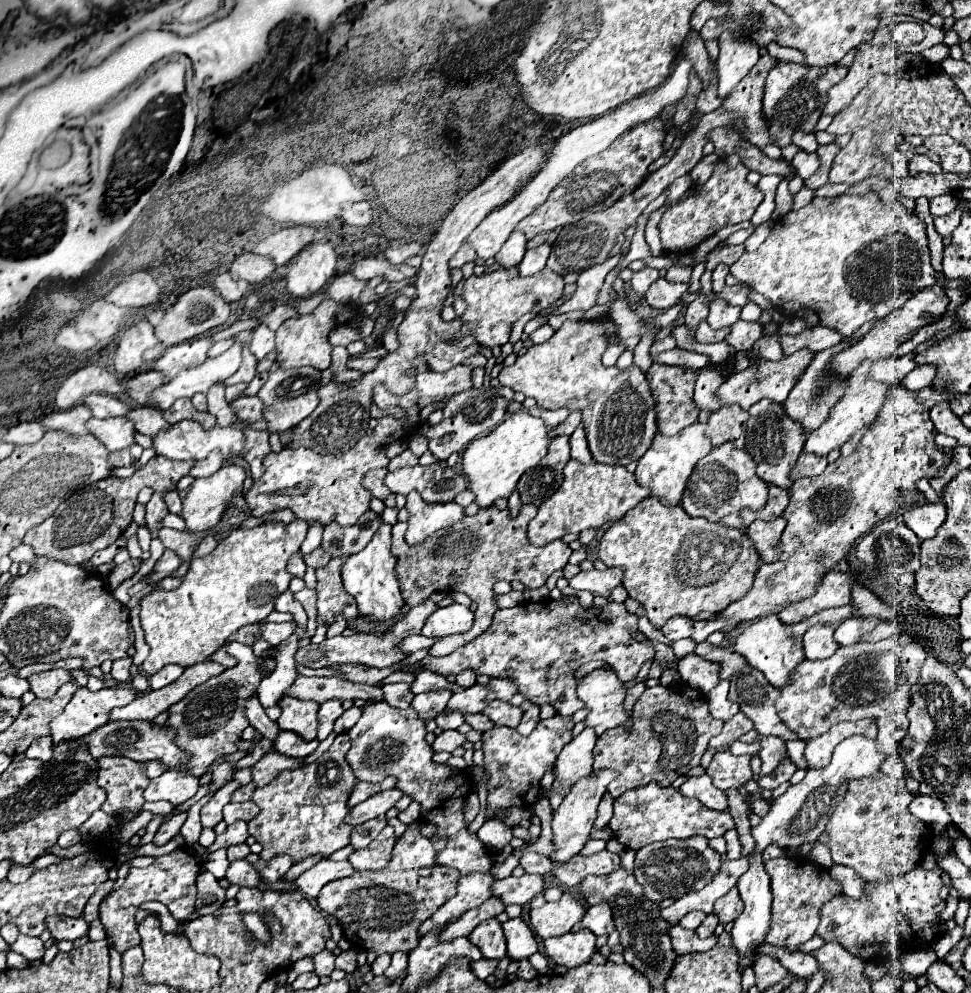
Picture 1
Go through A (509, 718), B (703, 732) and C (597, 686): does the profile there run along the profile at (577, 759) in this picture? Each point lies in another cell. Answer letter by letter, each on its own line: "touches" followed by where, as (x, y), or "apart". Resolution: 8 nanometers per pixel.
A: apart
B: touches (593, 755)
C: touches (593, 730)

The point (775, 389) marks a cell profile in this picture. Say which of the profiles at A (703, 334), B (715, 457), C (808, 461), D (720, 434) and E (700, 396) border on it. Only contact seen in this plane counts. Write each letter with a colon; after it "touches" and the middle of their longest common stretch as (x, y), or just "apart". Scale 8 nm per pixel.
A: apart
B: apart
C: apart
D: touches (738, 405)
E: touches (718, 387)

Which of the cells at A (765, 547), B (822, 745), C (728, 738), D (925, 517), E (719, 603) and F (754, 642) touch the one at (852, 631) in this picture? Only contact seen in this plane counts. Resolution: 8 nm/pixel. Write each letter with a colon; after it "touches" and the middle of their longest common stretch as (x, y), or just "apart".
A: apart
B: apart
C: apart
D: apart
E: apart
F: touches (843, 621)

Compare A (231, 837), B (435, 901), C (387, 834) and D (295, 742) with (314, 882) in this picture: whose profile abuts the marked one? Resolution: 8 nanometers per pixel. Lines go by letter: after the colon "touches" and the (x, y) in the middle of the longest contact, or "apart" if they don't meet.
A: apart
B: touches (331, 881)
C: touches (352, 864)
D: apart

